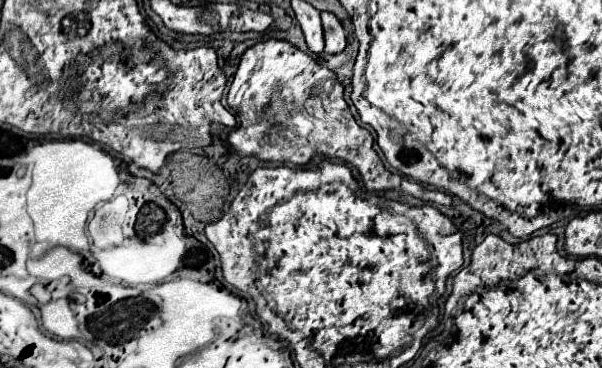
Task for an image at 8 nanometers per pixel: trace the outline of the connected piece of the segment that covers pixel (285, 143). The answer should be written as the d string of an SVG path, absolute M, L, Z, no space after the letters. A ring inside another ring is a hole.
M267 39L247 49L241 57L227 101L231 109L237 109L239 117L239 127L231 131L227 139L227 149L233 155L255 155L263 161L287 161L299 167L309 163L315 153L321 153L321 157L337 157L339 161L355 165L369 191L405 189L409 185L409 193L419 199L445 207L453 203L449 193L427 193L419 183L387 171L373 149L371 133L351 115L337 75L287 41ZM247 109L257 109L257 115L255 111L249 115Z

